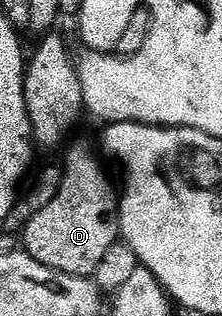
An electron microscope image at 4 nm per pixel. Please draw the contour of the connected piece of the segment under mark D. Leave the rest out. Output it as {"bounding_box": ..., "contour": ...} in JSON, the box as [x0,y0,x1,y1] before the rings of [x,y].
{"bounding_box":[23,145,119,278],"contour":[[[71,145],[64,150],[65,165],[61,169],[59,191],[55,199],[51,199],[51,203],[25,225],[23,249],[31,259],[55,271],[92,278],[99,263],[103,263],[103,255],[107,255],[107,251],[119,241],[117,193],[100,159],[85,145]]]}

